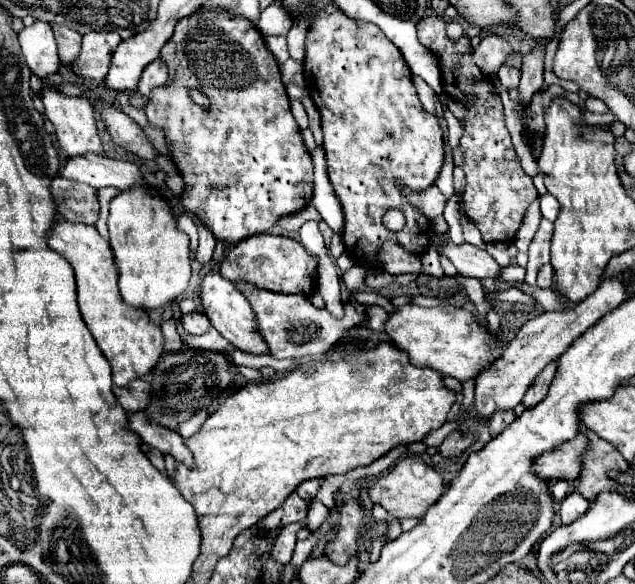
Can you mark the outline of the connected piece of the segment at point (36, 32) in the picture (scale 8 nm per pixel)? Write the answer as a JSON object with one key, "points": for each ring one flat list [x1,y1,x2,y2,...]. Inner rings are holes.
{"points":[[37,20,33,26,21,30,19,44,31,72,41,80,59,70,61,60,57,54,57,44,53,40,53,30,47,22]]}

